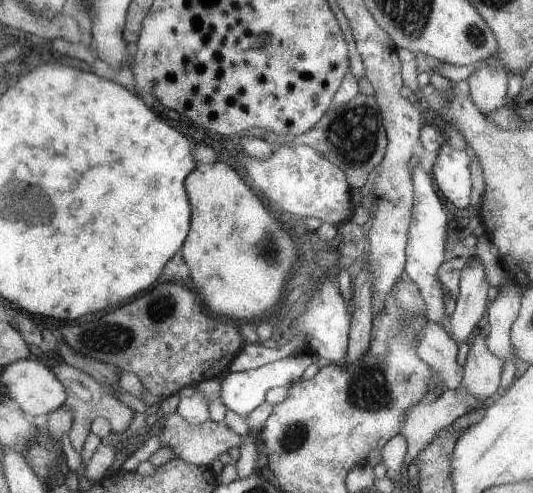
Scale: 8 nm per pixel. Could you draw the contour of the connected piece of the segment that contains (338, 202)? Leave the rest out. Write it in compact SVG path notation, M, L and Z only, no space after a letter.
M309 146L271 148L273 156L269 160L251 158L251 154L242 150L239 152L239 161L243 164L243 170L247 171L252 186L263 191L275 208L293 220L319 218L330 225L349 221L354 208L351 206L351 184L348 183L345 170Z

